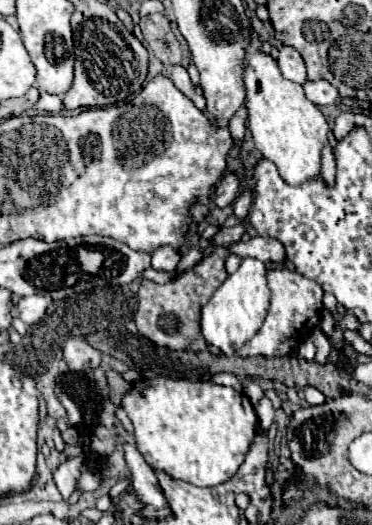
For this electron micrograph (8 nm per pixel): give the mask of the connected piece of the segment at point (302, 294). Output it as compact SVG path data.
M287 268L283 270L269 270L267 274L269 288L271 288L271 306L265 318L265 324L261 330L243 344L241 356L265 356L265 358L277 358L291 354L303 340L309 338L315 326L321 322L321 310L323 310L323 290L317 282L301 276L299 272L291 272Z

